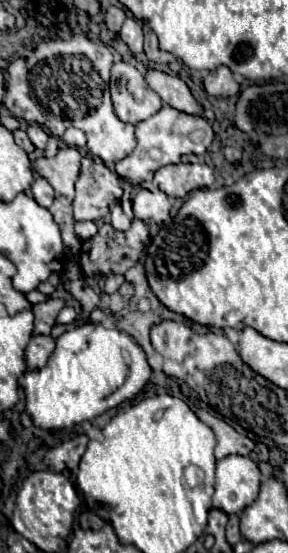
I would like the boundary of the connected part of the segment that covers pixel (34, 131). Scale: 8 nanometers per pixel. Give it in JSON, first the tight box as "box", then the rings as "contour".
{"box":[26,124,48,150],"contour":[[[30,124],[30,126],[26,128],[26,132],[28,132],[28,138],[32,140],[32,144],[34,144],[38,150],[44,150],[44,146],[46,146],[46,142],[48,142],[46,130],[44,130],[40,124]]]}

